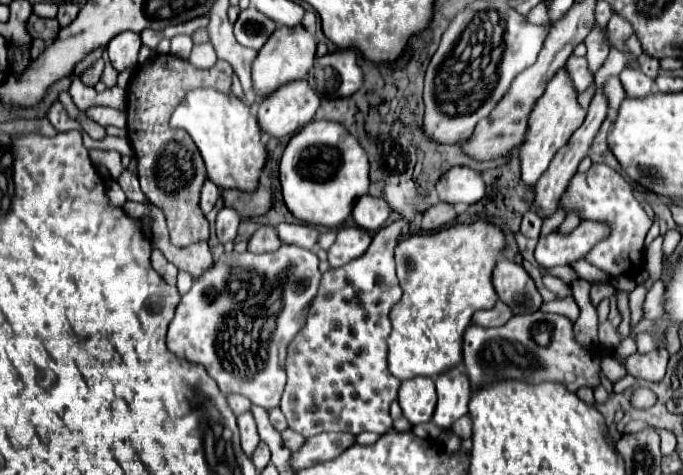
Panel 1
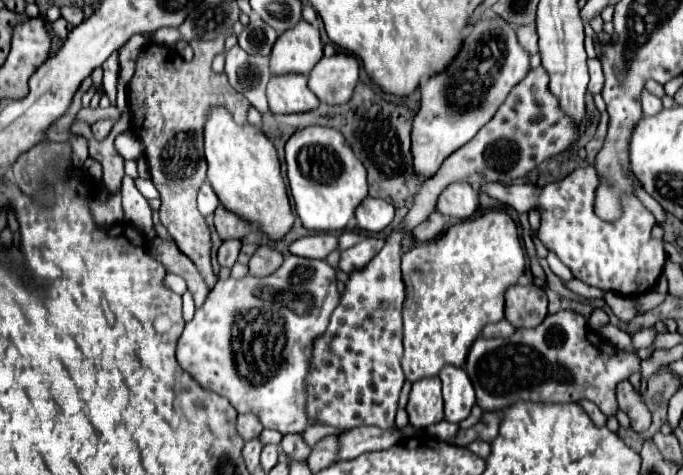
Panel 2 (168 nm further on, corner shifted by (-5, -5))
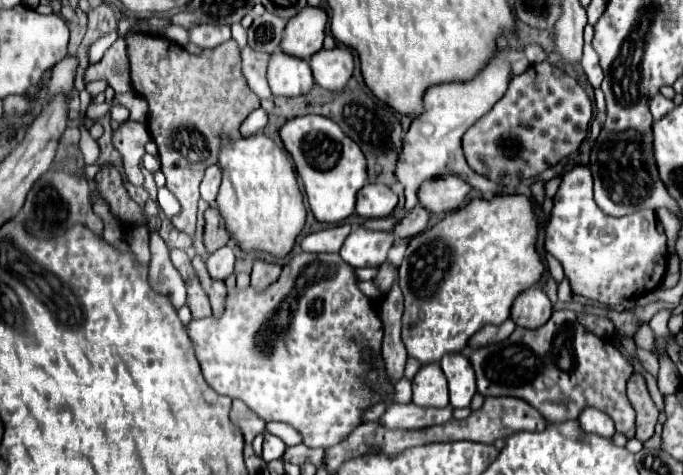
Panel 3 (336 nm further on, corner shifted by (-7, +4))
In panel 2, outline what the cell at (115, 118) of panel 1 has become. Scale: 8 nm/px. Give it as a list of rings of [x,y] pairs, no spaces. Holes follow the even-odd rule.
[[[100,120],[100,122],[96,122],[96,124],[92,126],[92,134],[94,134],[94,138],[96,138],[96,140],[104,140],[104,138],[110,134],[112,126],[114,126],[112,120]]]

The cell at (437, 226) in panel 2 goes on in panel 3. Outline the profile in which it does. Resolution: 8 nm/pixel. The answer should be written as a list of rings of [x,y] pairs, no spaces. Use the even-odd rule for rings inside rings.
[[[418,205],[408,215],[404,215],[404,219],[394,227],[394,233],[398,237],[414,237],[428,227],[428,221],[430,221],[430,211]]]

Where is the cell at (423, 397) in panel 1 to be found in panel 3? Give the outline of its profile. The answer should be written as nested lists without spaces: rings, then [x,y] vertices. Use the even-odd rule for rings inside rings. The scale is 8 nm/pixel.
[[[438,363],[422,367],[412,379],[414,399],[418,407],[448,407],[448,385]]]

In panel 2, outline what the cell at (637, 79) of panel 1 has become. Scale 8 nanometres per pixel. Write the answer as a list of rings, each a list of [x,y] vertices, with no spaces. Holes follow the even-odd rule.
[[[646,90],[642,94],[642,100],[640,102],[642,102],[642,110],[644,110],[646,116],[654,116],[654,114],[658,114],[662,110],[662,100],[656,98],[654,94],[646,92]]]

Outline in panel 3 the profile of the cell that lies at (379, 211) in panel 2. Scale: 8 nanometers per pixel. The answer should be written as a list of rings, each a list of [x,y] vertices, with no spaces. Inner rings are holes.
[[[364,185],[356,199],[356,213],[366,219],[388,217],[398,203],[398,195],[384,185]]]

